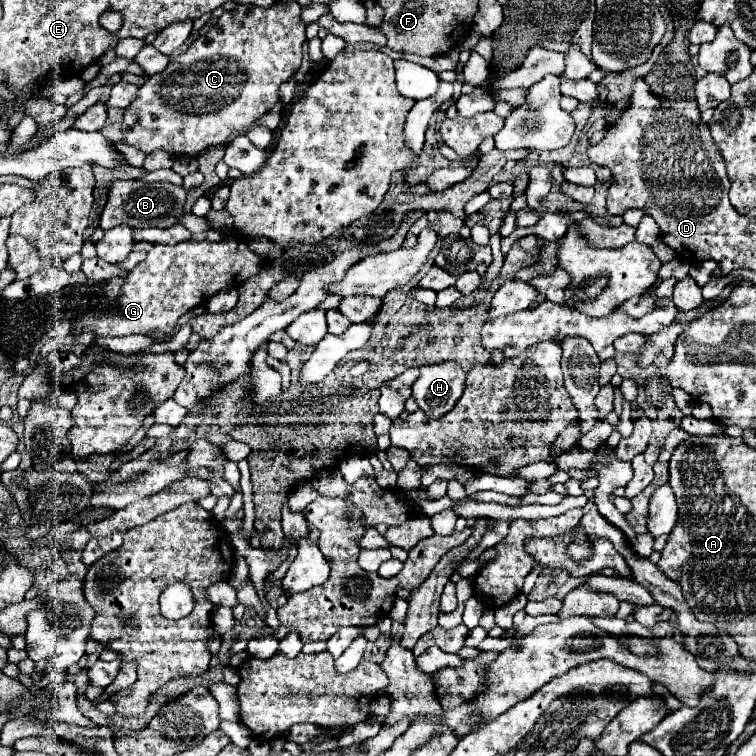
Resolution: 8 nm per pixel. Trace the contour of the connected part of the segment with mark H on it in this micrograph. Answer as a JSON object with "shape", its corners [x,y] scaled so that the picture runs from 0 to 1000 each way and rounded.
{"shape":[[[603,479],[558,484],[553,503],[545,508],[545,524],[566,550],[582,553],[608,529],[614,500],[616,492]]]}

